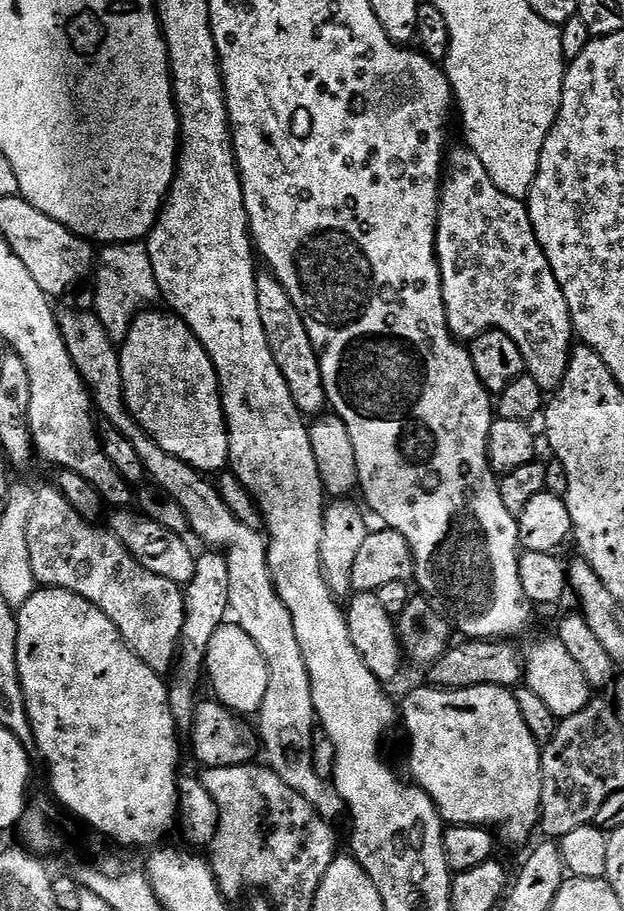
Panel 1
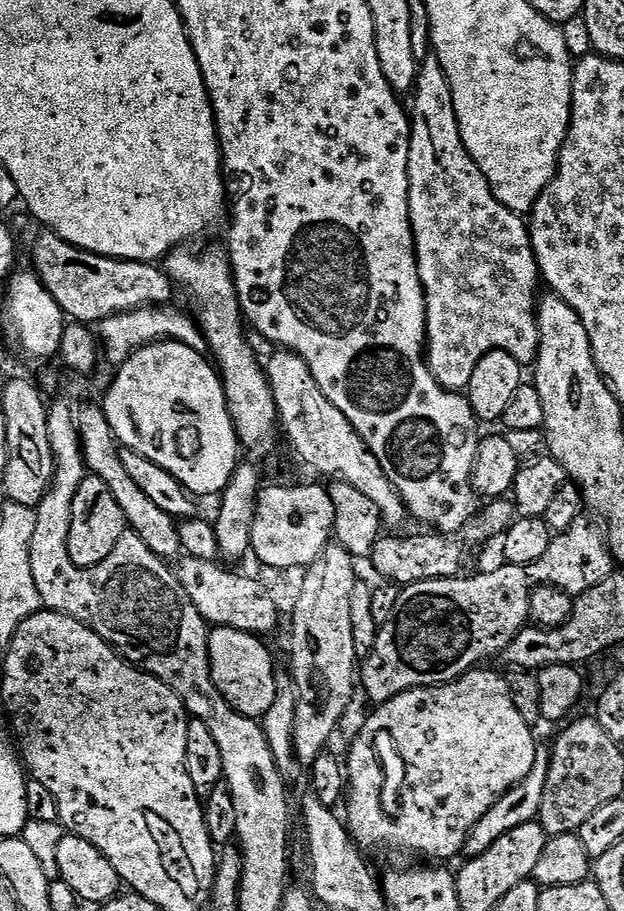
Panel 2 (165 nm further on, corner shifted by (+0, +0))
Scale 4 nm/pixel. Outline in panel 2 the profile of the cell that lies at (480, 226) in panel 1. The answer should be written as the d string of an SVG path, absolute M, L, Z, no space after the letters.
M428 54L428 57L421 59L418 64L416 74L416 86L414 95L411 97L412 108L410 104L410 119L412 122L412 137L410 138L410 154L408 155L408 213L410 214L410 226L412 227L412 237L416 247L416 265L418 274L422 282L424 291L424 301L428 311L428 331L426 333L426 359L430 374L441 384L447 392L463 393L470 382L470 374L474 366L487 352L505 352L510 354L521 366L535 365L536 355L539 353L540 330L537 322L537 303L536 287L541 287L542 277L540 267L536 264L536 252L532 249L532 234L525 217L521 213L510 210L498 202L490 182L478 170L474 158L466 150L466 146L460 137L460 127L458 118L454 114L454 94L450 90L450 82L434 54Z

